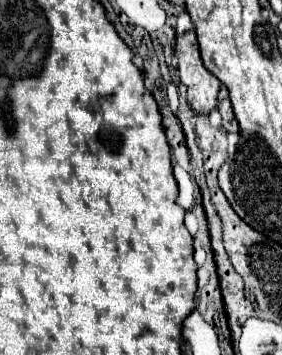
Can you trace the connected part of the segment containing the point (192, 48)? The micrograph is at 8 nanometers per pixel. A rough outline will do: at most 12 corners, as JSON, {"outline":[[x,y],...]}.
{"outline":[[195,31],[175,41],[181,83],[195,113],[217,107],[221,83],[199,57]]}

